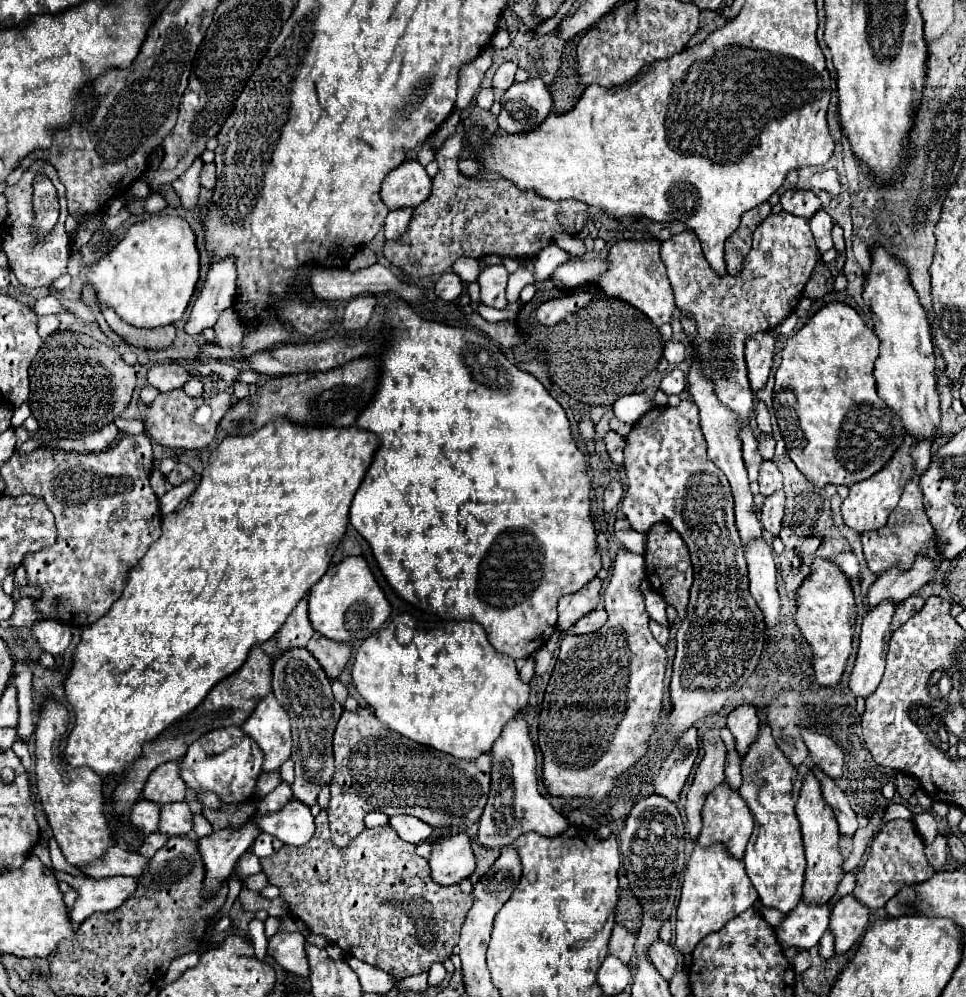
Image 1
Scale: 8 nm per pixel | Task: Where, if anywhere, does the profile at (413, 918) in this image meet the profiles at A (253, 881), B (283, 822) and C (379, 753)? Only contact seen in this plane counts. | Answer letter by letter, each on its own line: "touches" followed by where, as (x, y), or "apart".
A: touches (266, 875)
B: touches (305, 842)
C: touches (331, 838)

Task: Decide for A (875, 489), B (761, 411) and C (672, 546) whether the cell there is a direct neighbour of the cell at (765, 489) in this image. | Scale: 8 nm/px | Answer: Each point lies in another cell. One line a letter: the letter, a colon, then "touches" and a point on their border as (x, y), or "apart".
A: apart
B: apart
C: apart

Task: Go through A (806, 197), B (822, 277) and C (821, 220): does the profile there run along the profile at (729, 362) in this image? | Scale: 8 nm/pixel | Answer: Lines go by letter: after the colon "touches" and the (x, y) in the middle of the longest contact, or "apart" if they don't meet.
A: touches (795, 215)
B: touches (809, 278)
C: touches (814, 237)

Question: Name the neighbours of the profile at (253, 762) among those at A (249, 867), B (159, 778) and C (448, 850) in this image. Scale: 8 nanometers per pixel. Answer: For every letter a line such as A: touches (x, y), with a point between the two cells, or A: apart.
A: apart
B: touches (180, 775)
C: apart

